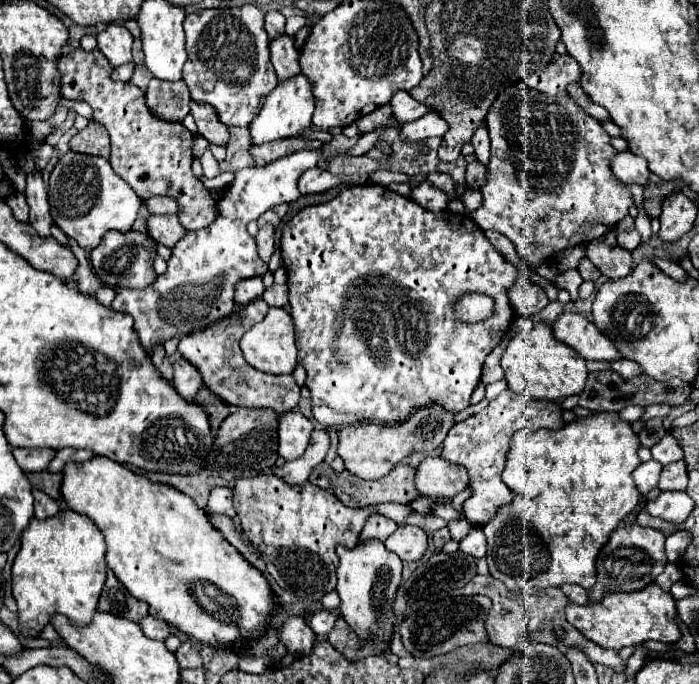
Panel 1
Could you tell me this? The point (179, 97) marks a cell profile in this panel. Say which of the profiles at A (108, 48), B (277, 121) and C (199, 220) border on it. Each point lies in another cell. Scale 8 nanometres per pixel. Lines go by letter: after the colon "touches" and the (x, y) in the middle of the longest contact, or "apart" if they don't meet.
A: apart
B: apart
C: touches (155, 114)

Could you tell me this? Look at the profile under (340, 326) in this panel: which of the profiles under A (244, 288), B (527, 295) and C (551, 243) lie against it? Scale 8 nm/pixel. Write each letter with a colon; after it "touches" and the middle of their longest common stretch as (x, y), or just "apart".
A: apart
B: touches (508, 295)
C: touches (476, 223)

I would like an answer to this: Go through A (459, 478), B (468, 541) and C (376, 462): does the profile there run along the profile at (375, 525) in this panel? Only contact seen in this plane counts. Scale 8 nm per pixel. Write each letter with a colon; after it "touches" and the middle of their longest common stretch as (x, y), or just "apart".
A: apart
B: apart
C: apart

